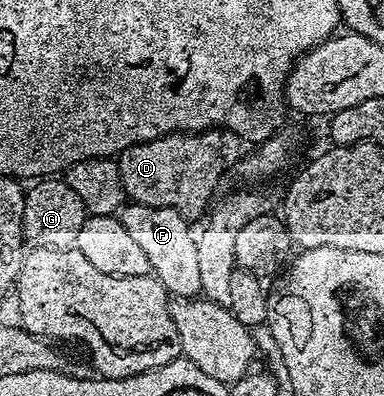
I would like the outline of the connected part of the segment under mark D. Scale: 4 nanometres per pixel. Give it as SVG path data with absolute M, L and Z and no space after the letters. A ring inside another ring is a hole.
M213 130L174 134L123 150L115 160L122 193L134 204L170 208L186 218L204 217L217 188L217 136Z

